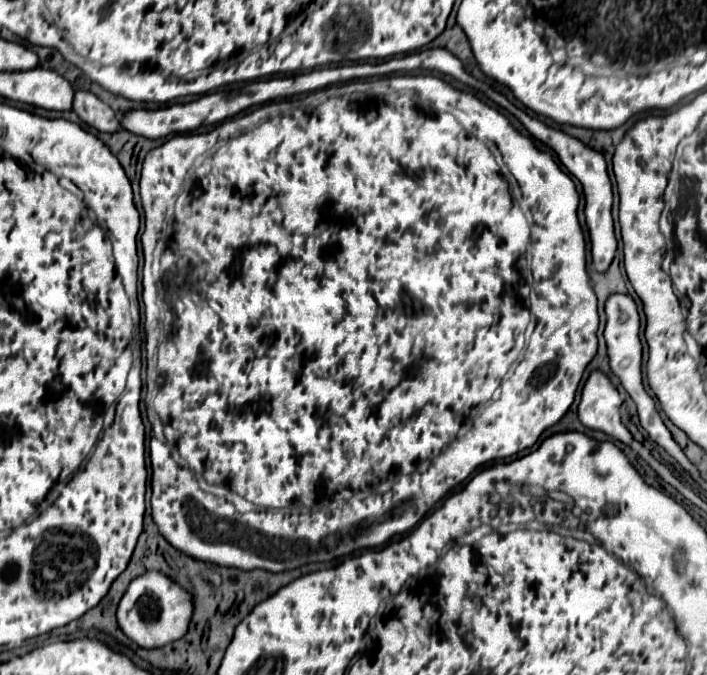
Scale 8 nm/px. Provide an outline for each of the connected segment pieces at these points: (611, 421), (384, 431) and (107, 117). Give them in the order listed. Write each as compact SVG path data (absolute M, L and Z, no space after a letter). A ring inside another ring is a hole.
M592 371L582 389L578 419L584 427L602 431L632 447L632 433L620 421L620 405L622 397L618 395L610 379L600 371Z
M394 74L364 81L353 80L339 84L336 87L329 86L328 89L309 93L304 97L293 97L288 98L288 100L280 99L280 101L275 100L272 103L266 103L249 111L249 113L241 115L241 117L228 119L220 123L210 133L174 135L164 145L152 149L146 155L142 165L142 179L140 179L139 184L142 207L144 215L146 215L146 229L144 229L141 236L142 253L144 255L142 299L144 313L146 313L145 347L147 358L152 357L151 350L155 350L158 373L162 377L162 385L160 385L160 391L154 399L154 407L156 407L156 411L158 411L162 423L164 423L164 435L166 435L168 445L176 447L180 457L190 467L190 469L184 469L184 479L180 479L178 469L182 469L182 467L172 459L170 447L166 443L158 443L158 447L150 449L150 459L152 459L152 499L150 499L152 517L158 525L158 531L166 537L166 541L172 547L176 547L178 551L184 551L186 555L190 555L194 559L210 561L210 563L224 565L224 567L238 567L238 569L244 569L244 571L266 569L266 571L272 571L272 573L280 573L280 571L288 571L288 569L308 565L308 563L326 563L326 561L332 561L336 557L350 555L358 549L378 547L378 545L386 543L390 537L410 531L426 515L428 509L432 509L450 489L460 485L480 465L490 463L490 461L498 461L498 459L506 459L510 455L516 455L516 453L532 447L538 441L538 437L542 435L544 429L558 423L558 419L568 411L568 407L574 401L574 395L576 395L576 389L578 389L578 383L582 379L582 373L584 373L586 365L596 355L596 347L598 347L598 343L596 343L596 331L598 331L596 295L594 295L594 291L590 289L590 283L588 283L586 243L584 243L584 237L582 237L582 225L576 217L578 193L576 193L576 187L574 187L572 179L560 169L560 165L554 161L554 157L548 151L540 151L532 143L530 137L524 137L522 133L518 133L510 125L510 121L506 117L502 117L497 110L490 108L486 102L480 100L471 92L454 89L442 78L431 74ZM382 85L386 85L386 93L380 93L376 97L372 93L374 89L368 89L368 87L376 87L376 91L378 91L378 87L382 87ZM520 292L529 294L526 299L529 309L524 307L524 303L520 299ZM460 419L470 419L470 423L472 423L470 429L466 431L466 435L462 435L462 437L458 437L458 431L462 427ZM192 471L204 475L207 486L198 485Z
M76 91L74 93L72 111L84 123L88 123L90 127L94 127L102 133L114 133L120 127L116 113L104 101L100 101L96 95L92 95L88 91Z

